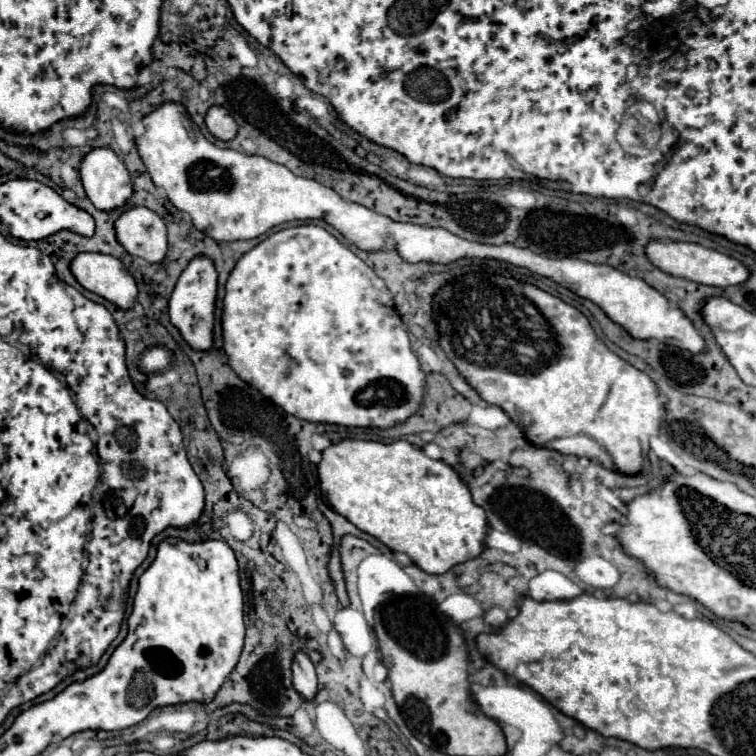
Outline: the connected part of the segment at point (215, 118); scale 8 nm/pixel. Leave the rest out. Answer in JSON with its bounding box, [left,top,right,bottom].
[206,107,238,141]

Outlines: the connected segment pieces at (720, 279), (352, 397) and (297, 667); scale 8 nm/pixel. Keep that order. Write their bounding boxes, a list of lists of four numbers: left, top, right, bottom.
[[646,239,748,287],[222,225,426,429],[292,651,318,699]]

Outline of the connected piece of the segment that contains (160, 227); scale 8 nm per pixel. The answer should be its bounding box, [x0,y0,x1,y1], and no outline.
[116,207,168,257]

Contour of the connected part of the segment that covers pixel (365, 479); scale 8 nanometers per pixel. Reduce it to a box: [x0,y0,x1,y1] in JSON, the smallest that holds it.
[318,439,486,575]

